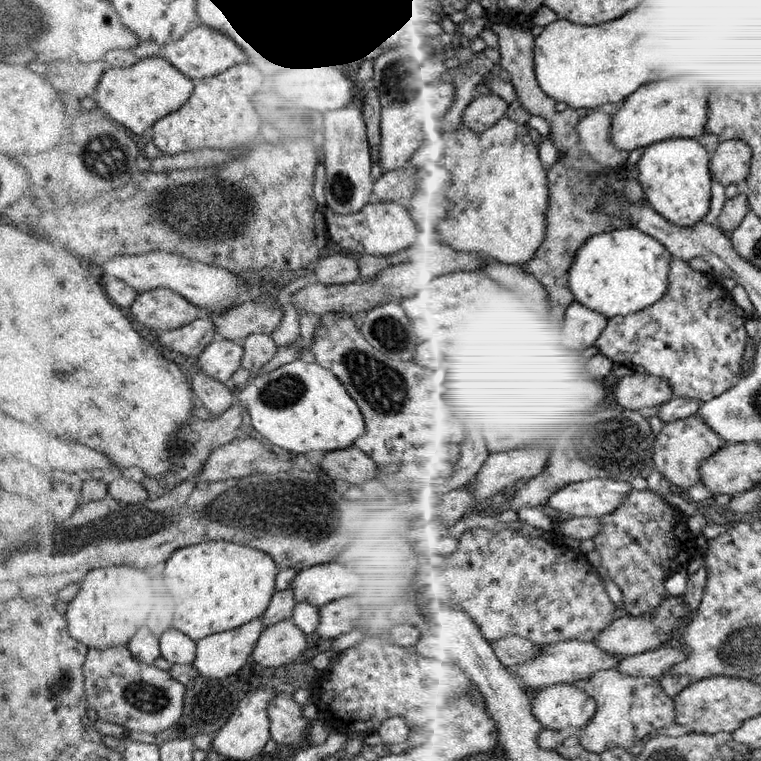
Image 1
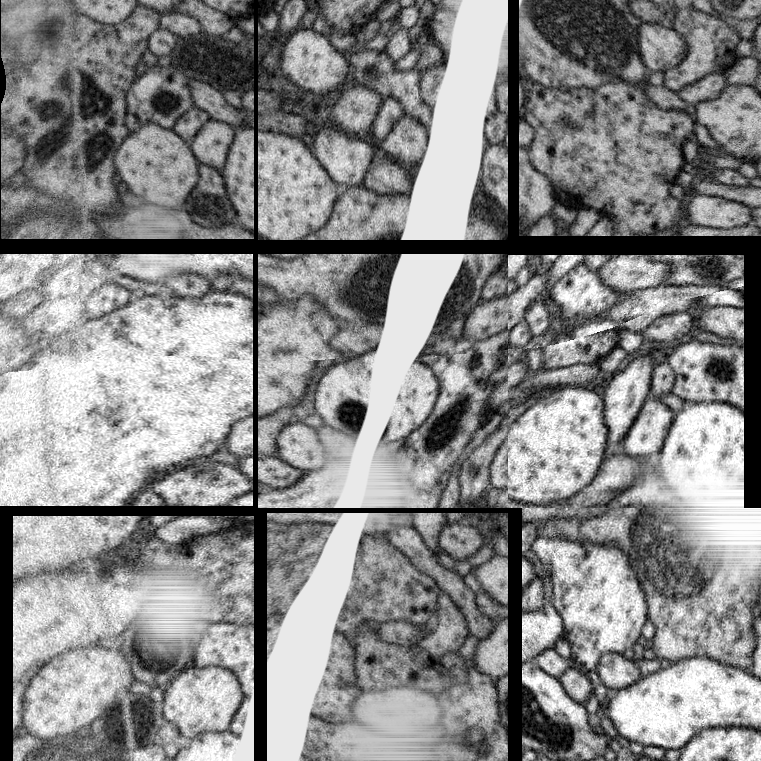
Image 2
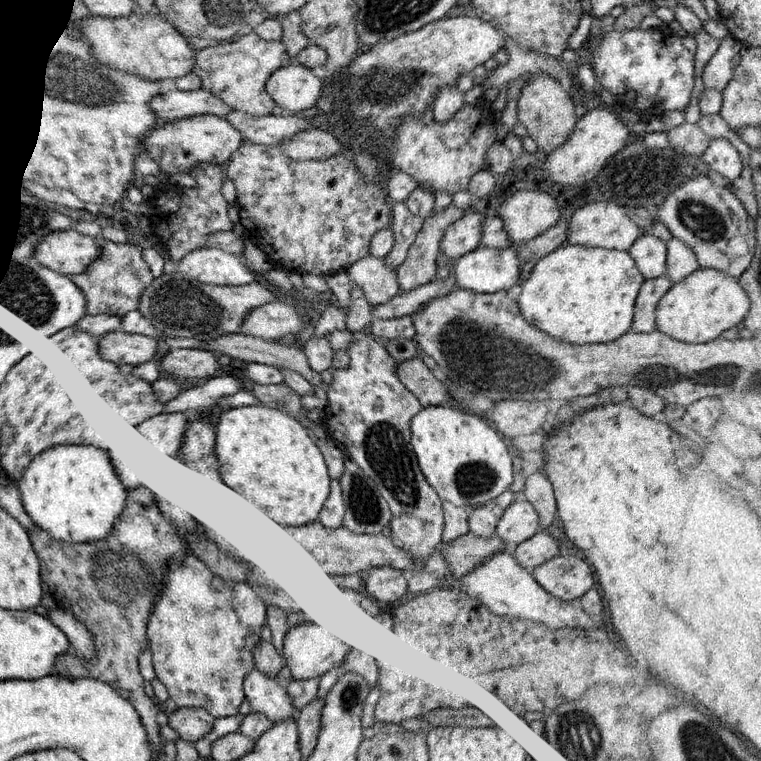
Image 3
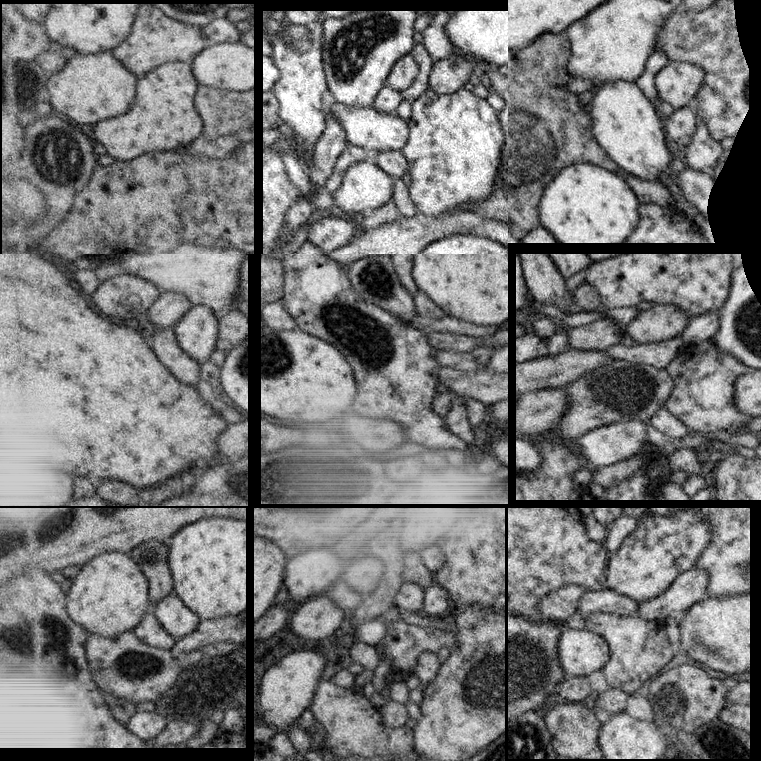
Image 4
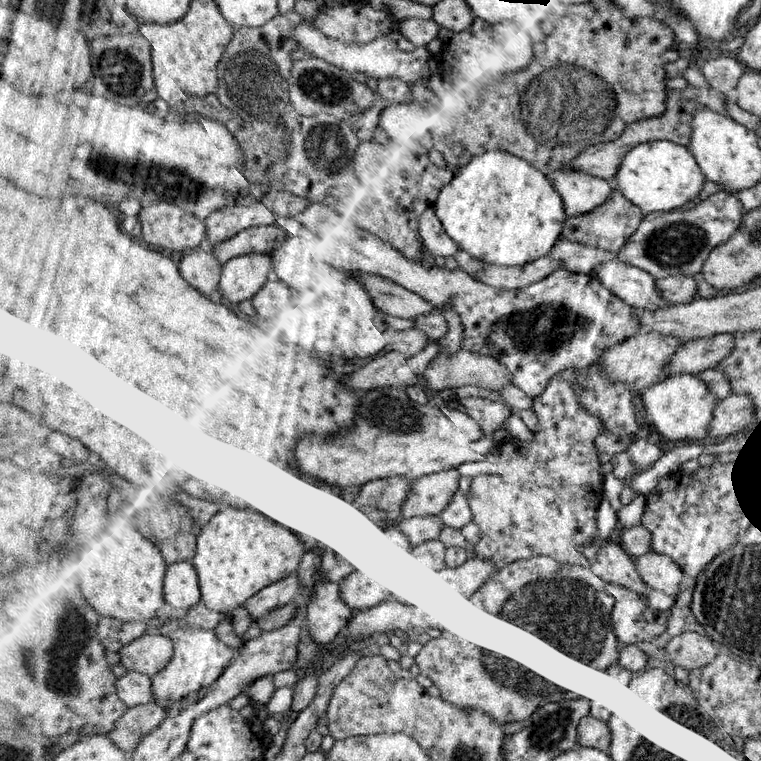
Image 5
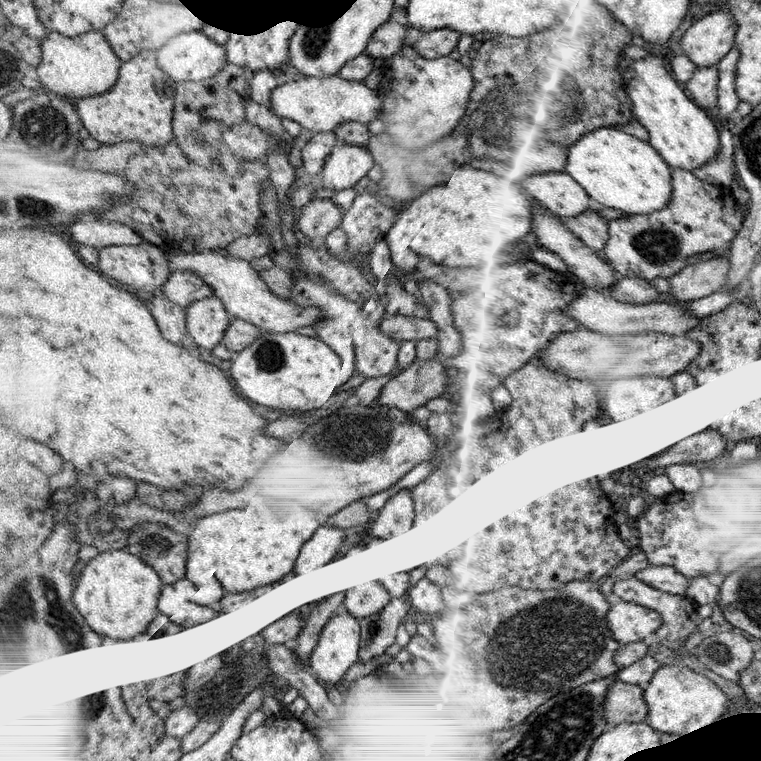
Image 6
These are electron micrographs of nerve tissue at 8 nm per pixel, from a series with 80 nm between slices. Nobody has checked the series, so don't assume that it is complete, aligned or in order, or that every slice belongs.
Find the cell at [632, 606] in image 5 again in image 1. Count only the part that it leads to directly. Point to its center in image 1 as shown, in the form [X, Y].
[564, 706]

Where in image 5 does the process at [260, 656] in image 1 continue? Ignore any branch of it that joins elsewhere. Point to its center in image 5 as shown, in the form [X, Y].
[365, 589]

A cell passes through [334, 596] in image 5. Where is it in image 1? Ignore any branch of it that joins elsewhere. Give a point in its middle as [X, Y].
[249, 731]

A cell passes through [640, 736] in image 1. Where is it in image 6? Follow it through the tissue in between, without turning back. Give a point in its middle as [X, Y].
[679, 612]

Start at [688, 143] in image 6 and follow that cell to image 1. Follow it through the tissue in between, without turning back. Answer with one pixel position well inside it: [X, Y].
[677, 174]

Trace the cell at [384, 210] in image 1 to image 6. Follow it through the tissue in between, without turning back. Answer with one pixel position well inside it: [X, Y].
[346, 167]

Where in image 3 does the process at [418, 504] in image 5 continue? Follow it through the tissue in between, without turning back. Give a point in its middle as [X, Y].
[462, 236]

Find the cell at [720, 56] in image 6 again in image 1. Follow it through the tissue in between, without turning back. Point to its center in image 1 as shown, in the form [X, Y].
[731, 163]

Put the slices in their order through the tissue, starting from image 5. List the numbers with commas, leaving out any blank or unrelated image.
5, 6, 2, 4, 3, 1

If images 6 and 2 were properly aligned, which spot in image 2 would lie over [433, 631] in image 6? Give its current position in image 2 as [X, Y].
[433, 47]

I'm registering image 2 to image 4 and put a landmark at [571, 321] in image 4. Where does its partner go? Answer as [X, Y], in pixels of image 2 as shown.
[636, 354]

